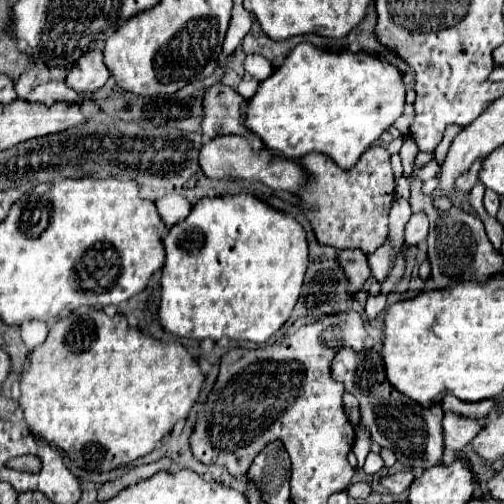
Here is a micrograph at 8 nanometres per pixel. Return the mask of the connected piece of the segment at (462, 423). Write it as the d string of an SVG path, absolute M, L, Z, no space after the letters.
M445 412L443 416L443 438L445 438L445 450L457 452L471 444L471 440L479 434L483 424L477 424L477 420L465 420L463 416L457 416L453 412Z

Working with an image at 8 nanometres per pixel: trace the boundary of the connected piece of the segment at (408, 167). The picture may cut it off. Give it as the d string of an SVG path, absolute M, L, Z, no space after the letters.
M409 136L406 137L400 150L404 176L409 176L409 172L411 172L411 170L414 170L414 160L418 152L419 149L413 139Z

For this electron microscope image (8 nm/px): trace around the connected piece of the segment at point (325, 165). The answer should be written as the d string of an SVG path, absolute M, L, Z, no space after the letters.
M371 146L349 170L339 168L321 152L307 154L301 164L309 172L309 184L299 192L299 196L317 240L341 250L361 248L365 254L375 252L387 240L387 216L395 198L395 178L389 164L389 152Z

